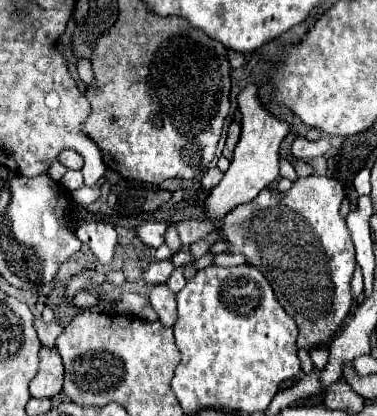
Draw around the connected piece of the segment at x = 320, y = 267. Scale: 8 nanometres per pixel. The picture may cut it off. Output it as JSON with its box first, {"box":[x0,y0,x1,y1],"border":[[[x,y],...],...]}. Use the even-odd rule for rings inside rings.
{"box":[223,176,355,348],"border":[[[307,176],[297,178],[287,194],[279,194],[277,190],[263,190],[259,198],[237,206],[223,220],[223,236],[229,242],[233,254],[245,254],[249,264],[259,268],[267,280],[271,282],[279,304],[299,326],[299,348],[317,348],[319,344],[329,342],[343,320],[347,318],[353,298],[351,298],[351,278],[355,272],[355,246],[351,240],[351,232],[347,230],[347,222],[339,216],[339,206],[345,198],[343,186],[333,178]]]}

